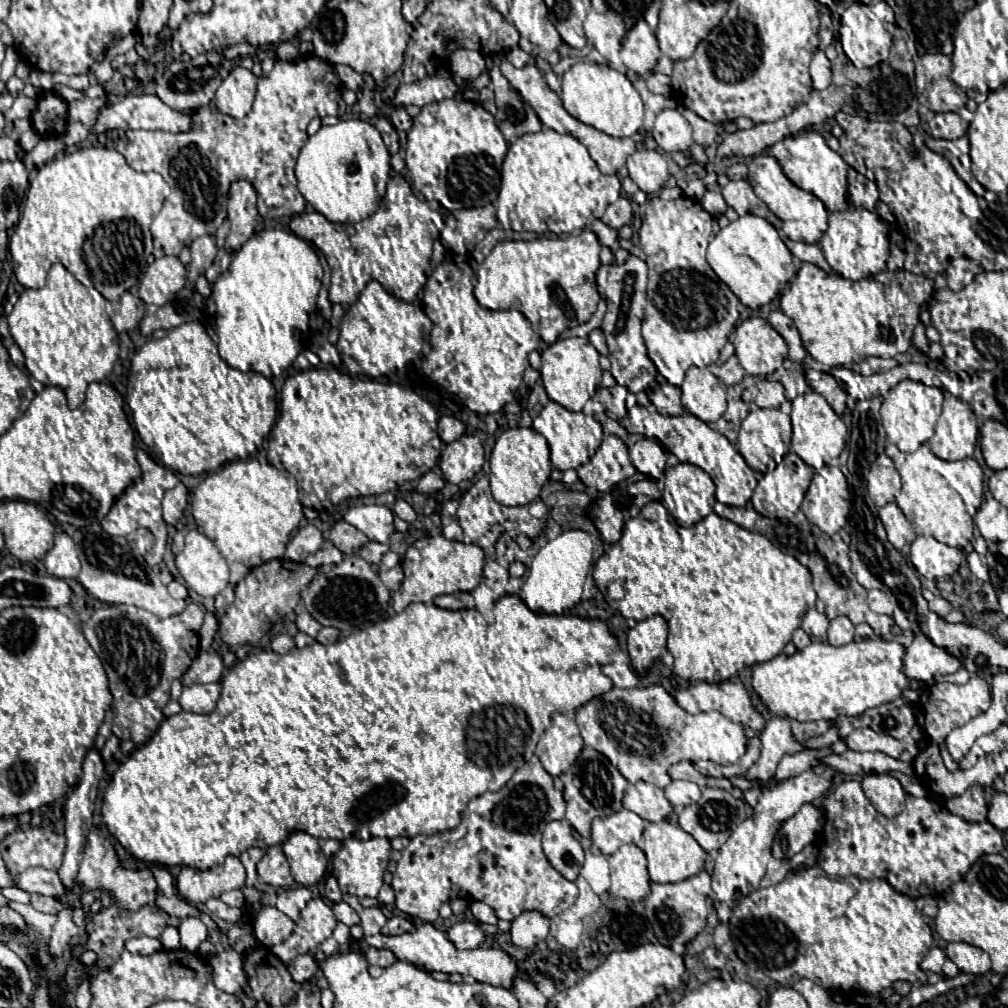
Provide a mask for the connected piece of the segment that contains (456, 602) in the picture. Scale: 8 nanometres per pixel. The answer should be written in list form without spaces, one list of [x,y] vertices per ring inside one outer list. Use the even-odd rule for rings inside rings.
[[[452,593],[452,595],[440,595],[440,597],[436,597],[434,605],[442,607],[442,609],[452,609],[452,611],[472,609],[474,607],[474,599],[472,599],[470,593]]]

